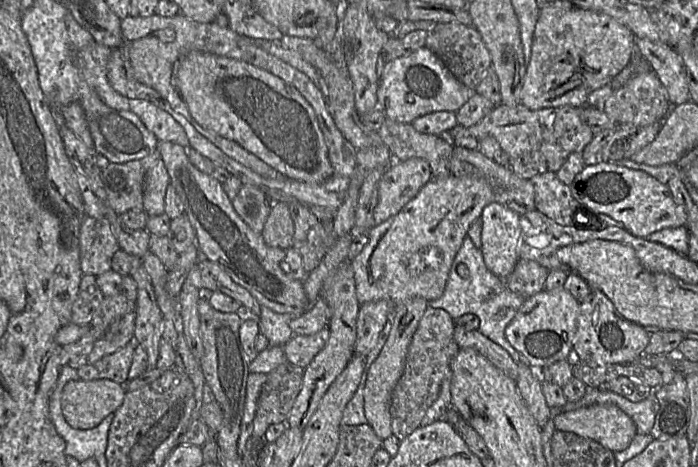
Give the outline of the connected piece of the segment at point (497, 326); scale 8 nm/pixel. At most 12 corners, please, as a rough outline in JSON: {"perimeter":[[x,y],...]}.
{"perimeter":[[466,237],[443,295],[429,307],[478,331],[527,363],[505,330],[525,299],[487,268]]}

